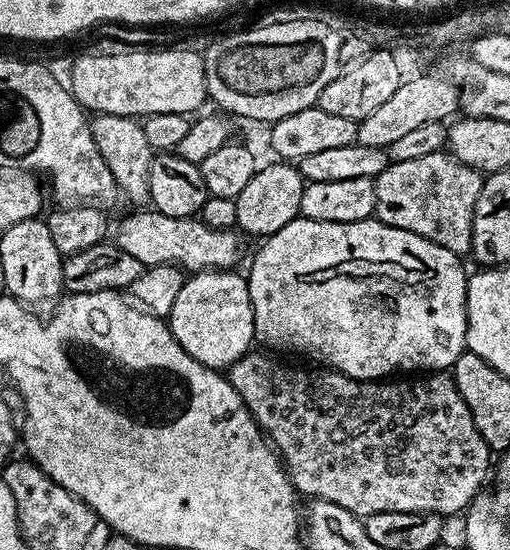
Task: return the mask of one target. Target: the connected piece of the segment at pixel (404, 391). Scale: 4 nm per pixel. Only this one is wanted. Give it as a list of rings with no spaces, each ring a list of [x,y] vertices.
[[[268,353],[245,354],[238,362],[230,366],[227,371],[229,383],[239,392],[243,404],[251,412],[257,422],[257,427],[269,439],[274,450],[277,451],[285,471],[293,481],[293,489],[298,495],[309,494],[310,499],[322,498],[331,504],[339,504],[339,508],[347,508],[347,512],[358,516],[374,514],[375,512],[431,512],[442,516],[449,514],[460,515],[469,503],[482,493],[485,477],[490,477],[491,451],[489,445],[479,436],[479,428],[475,428],[475,420],[471,420],[471,412],[467,404],[463,404],[463,396],[459,396],[459,388],[455,388],[455,380],[449,372],[425,372],[420,376],[413,376],[410,382],[393,382],[397,380],[374,380],[361,382],[338,370],[328,368],[313,368],[317,370],[300,370],[297,366],[288,366],[285,362],[276,362]]]

